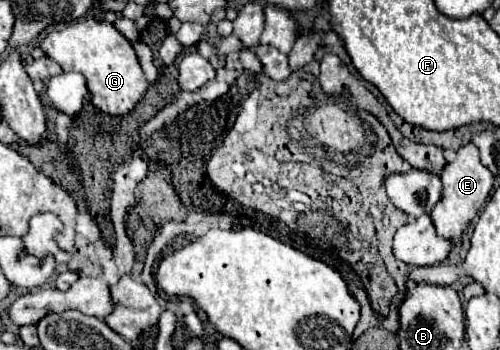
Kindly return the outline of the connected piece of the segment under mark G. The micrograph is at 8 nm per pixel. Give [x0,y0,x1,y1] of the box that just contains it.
[38,19,148,115]

